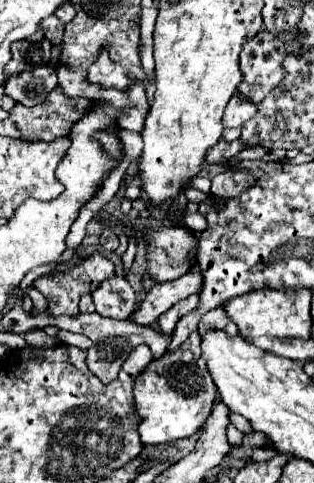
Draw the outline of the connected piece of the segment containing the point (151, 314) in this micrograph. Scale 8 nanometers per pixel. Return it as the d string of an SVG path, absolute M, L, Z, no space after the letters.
M195 267L193 271L189 271L187 275L175 279L175 281L157 283L147 293L147 297L139 304L130 319L140 325L151 325L177 301L181 301L189 295L195 295L195 293L201 293L201 289L203 289L203 275Z

